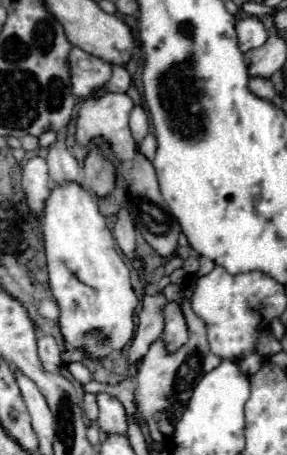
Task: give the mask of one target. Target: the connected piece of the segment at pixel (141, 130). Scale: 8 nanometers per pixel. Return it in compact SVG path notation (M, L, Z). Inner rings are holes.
M136 105L132 109L132 115L130 115L130 131L132 131L132 137L136 141L136 149L138 149L140 143L142 143L142 139L148 135L148 113L140 105Z

